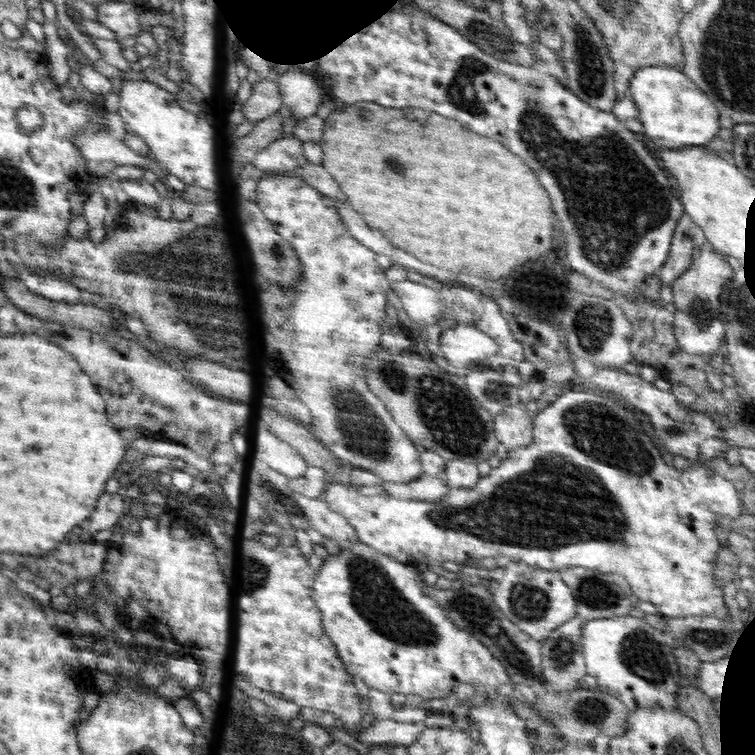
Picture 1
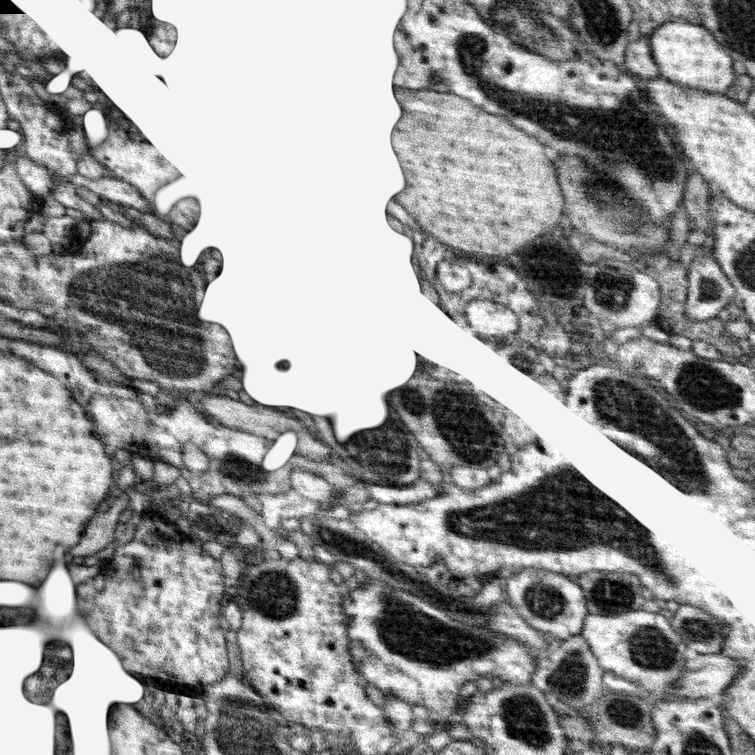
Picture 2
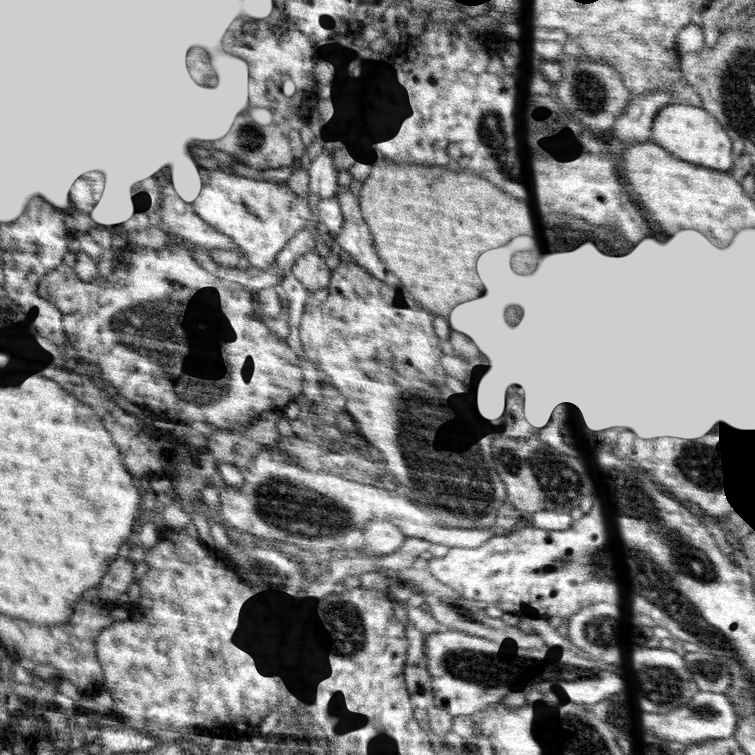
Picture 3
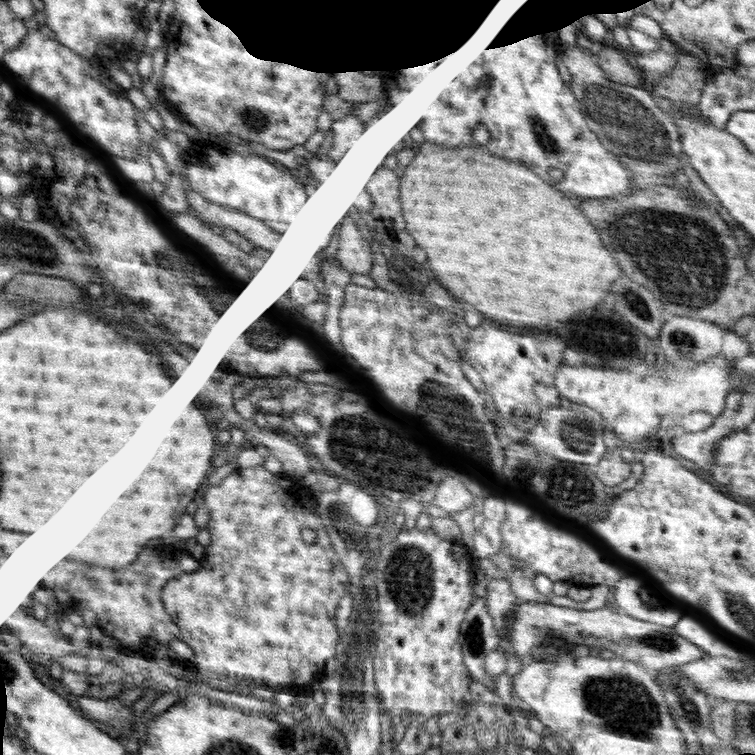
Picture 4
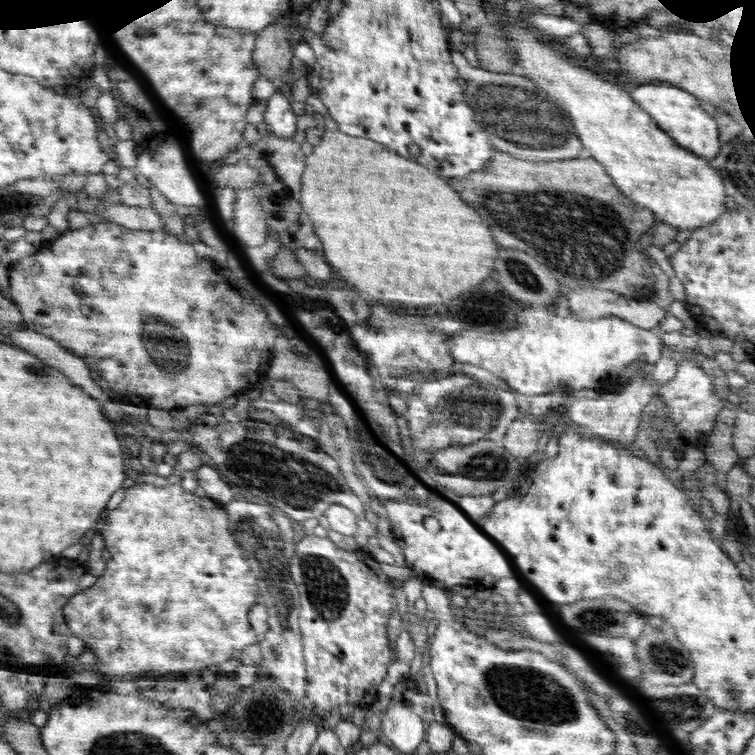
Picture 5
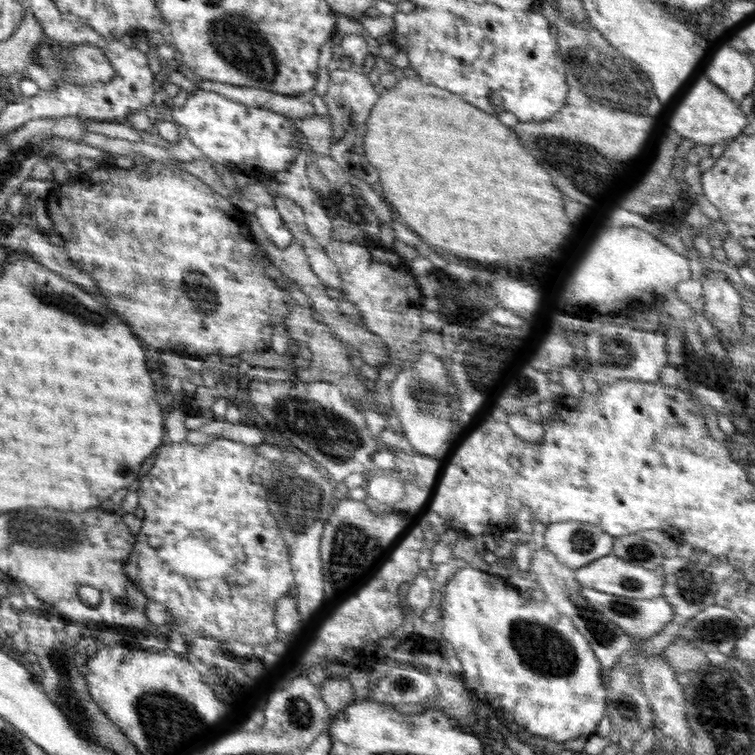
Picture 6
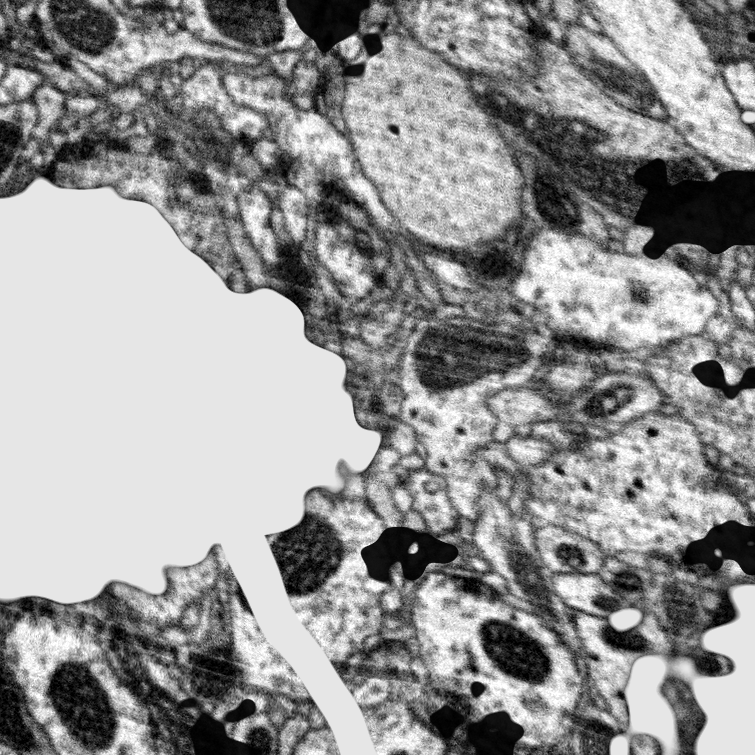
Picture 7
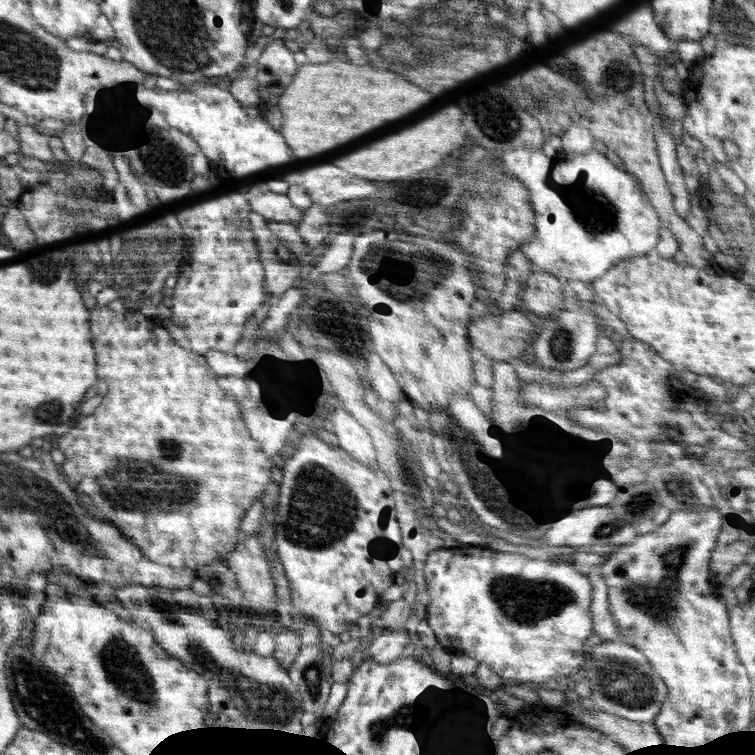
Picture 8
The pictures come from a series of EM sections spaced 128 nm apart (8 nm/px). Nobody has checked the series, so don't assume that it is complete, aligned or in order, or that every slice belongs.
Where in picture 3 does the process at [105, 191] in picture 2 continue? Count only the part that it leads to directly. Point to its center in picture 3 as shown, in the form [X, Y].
[178, 217]

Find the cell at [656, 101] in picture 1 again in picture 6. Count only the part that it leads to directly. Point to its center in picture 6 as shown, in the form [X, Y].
[729, 68]

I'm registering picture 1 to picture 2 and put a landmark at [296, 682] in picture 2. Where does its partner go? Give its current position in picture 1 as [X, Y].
[277, 652]

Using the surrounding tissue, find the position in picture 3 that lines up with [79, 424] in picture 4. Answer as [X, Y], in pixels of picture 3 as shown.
[27, 475]

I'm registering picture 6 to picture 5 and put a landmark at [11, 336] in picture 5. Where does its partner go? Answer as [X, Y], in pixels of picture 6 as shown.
[46, 271]

